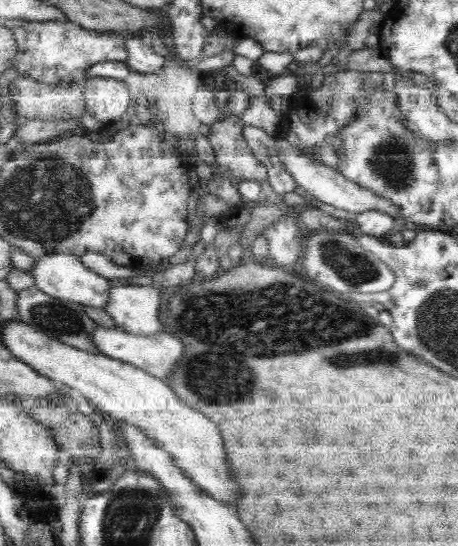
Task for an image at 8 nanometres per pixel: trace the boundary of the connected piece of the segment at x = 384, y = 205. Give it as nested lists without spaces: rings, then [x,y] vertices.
[[[275,138],[276,151],[278,151],[278,159],[284,165],[284,169],[292,175],[298,187],[302,187],[313,198],[322,203],[328,203],[334,207],[344,209],[350,213],[362,213],[363,211],[378,210],[383,213],[388,213],[397,221],[399,227],[403,227],[405,221],[399,215],[399,207],[392,205],[386,197],[378,197],[377,193],[364,189],[357,185],[356,182],[346,179],[337,169],[326,167],[322,163],[315,163],[312,159],[305,158],[304,155],[298,153],[296,149],[284,142],[282,138]]]

